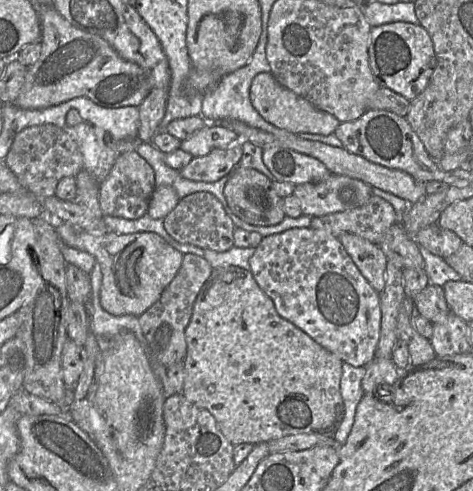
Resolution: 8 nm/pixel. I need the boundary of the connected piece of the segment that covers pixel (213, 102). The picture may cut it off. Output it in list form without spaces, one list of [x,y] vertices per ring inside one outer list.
[[[264,29],[264,32],[261,32],[259,42],[248,63],[237,71],[220,79],[219,83],[213,89],[203,95],[201,115],[208,122],[222,122],[224,120],[235,119],[253,128],[263,130],[274,135],[293,134],[266,121],[254,108],[250,99],[250,88],[254,77],[259,73],[271,73],[271,67],[266,58],[267,40],[268,29]]]

